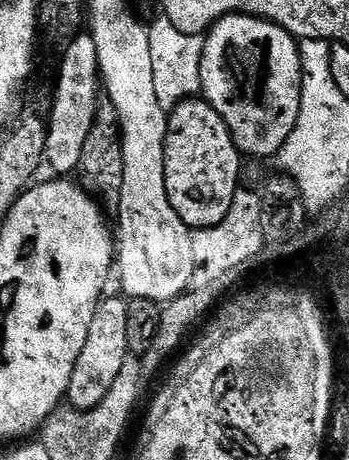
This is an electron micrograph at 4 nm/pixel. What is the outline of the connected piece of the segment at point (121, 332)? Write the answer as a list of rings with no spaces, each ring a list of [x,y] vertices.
[[[105,297],[96,307],[94,321],[86,337],[86,345],[82,345],[78,365],[74,365],[74,373],[68,386],[66,399],[75,410],[91,411],[101,406],[107,399],[110,389],[118,381],[118,377],[124,374],[126,366],[124,358],[129,358],[130,355],[127,343],[127,319],[130,307],[129,304],[123,303],[125,302],[123,298],[120,299]]]

